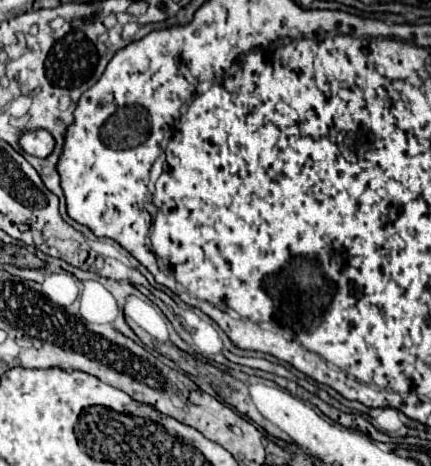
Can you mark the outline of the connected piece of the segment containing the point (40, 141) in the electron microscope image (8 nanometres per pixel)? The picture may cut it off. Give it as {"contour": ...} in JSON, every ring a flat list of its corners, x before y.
{"contour":[[37,129,37,131,25,131,21,137,19,137,19,145,25,153,29,155,35,155,35,157,47,157,51,151,53,151,53,145,55,141,51,139,51,135,43,129]]}

